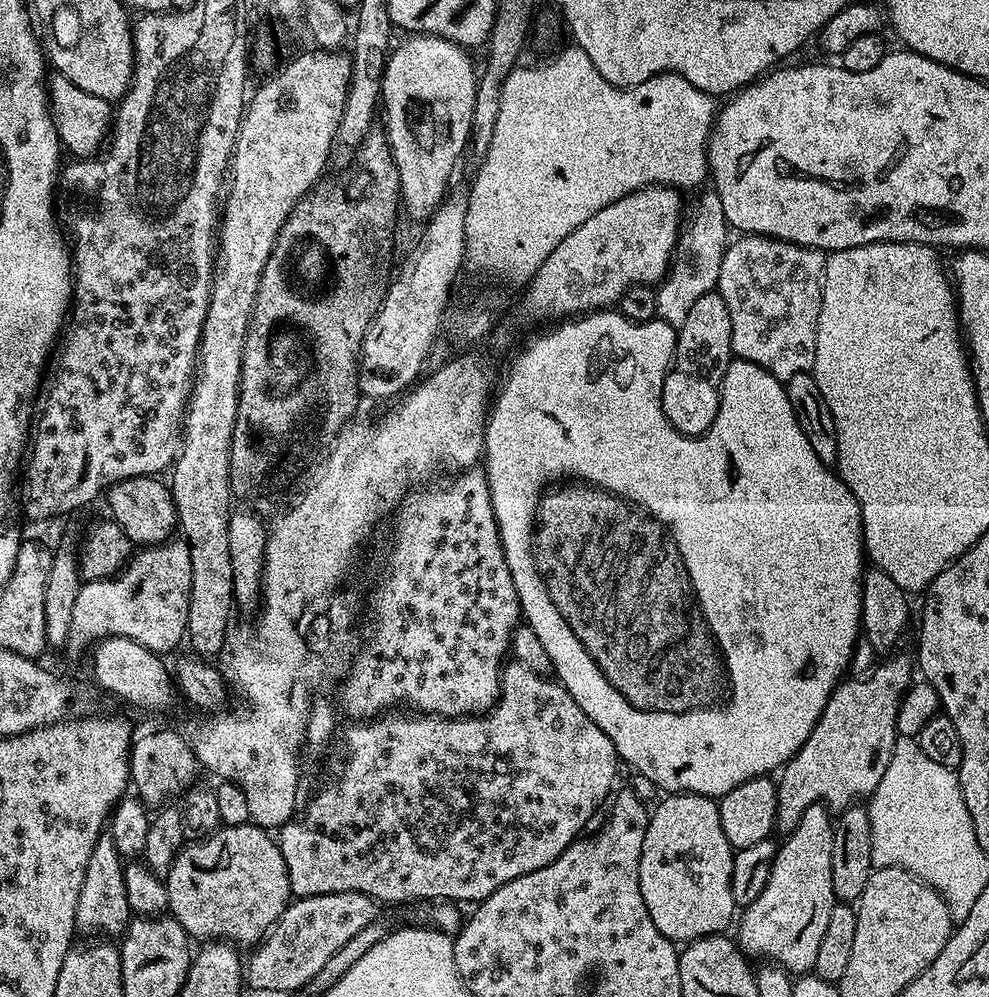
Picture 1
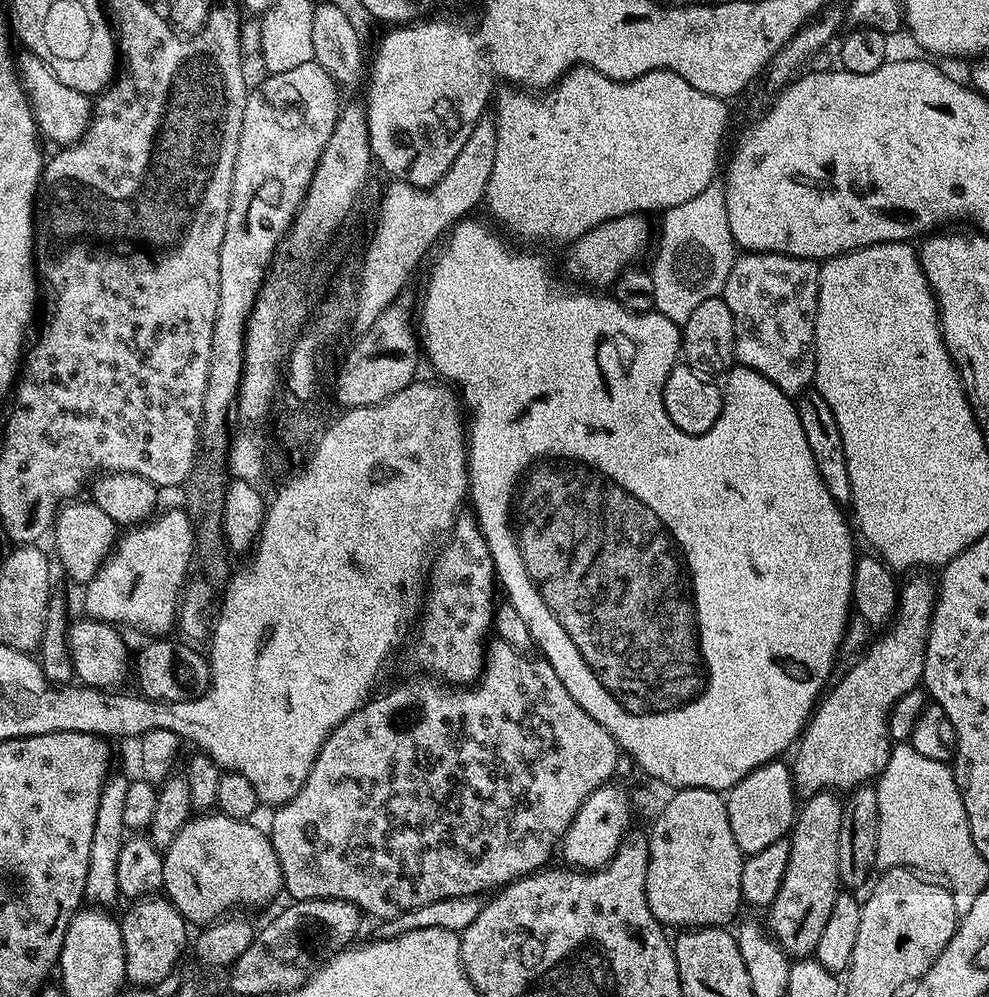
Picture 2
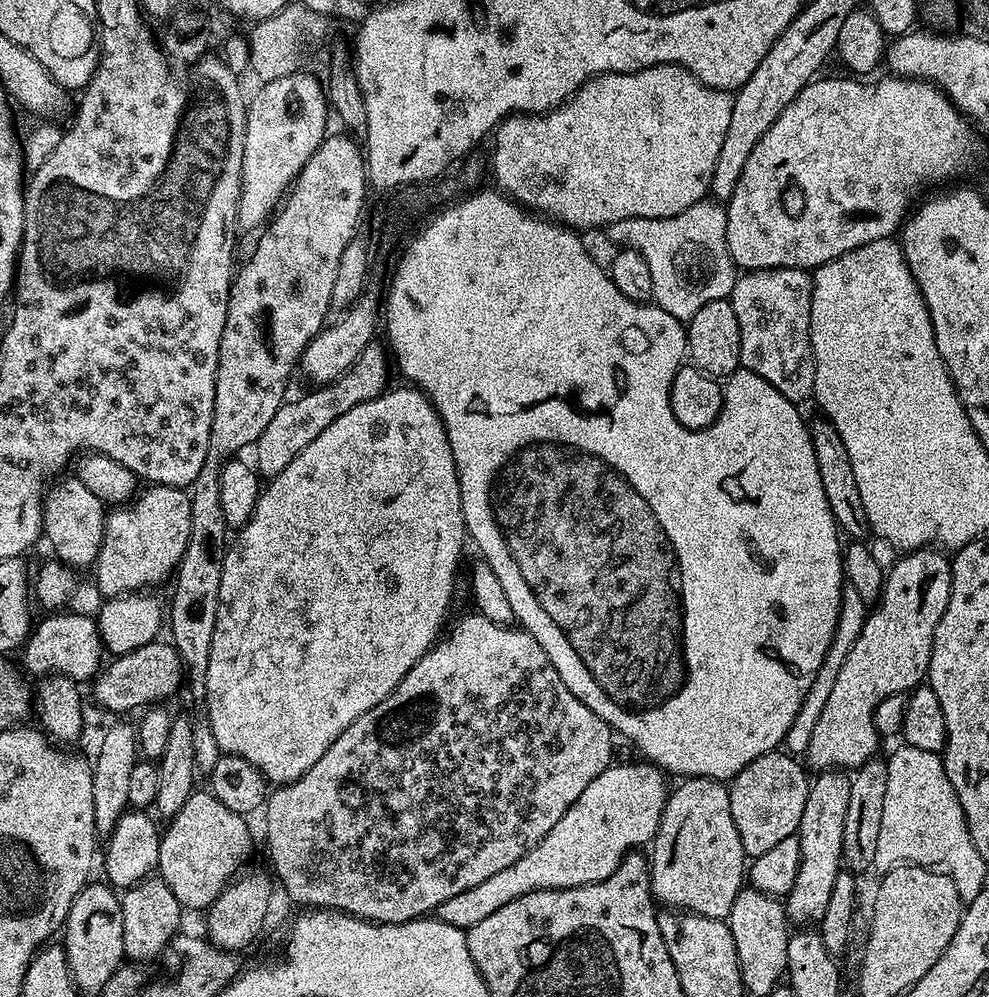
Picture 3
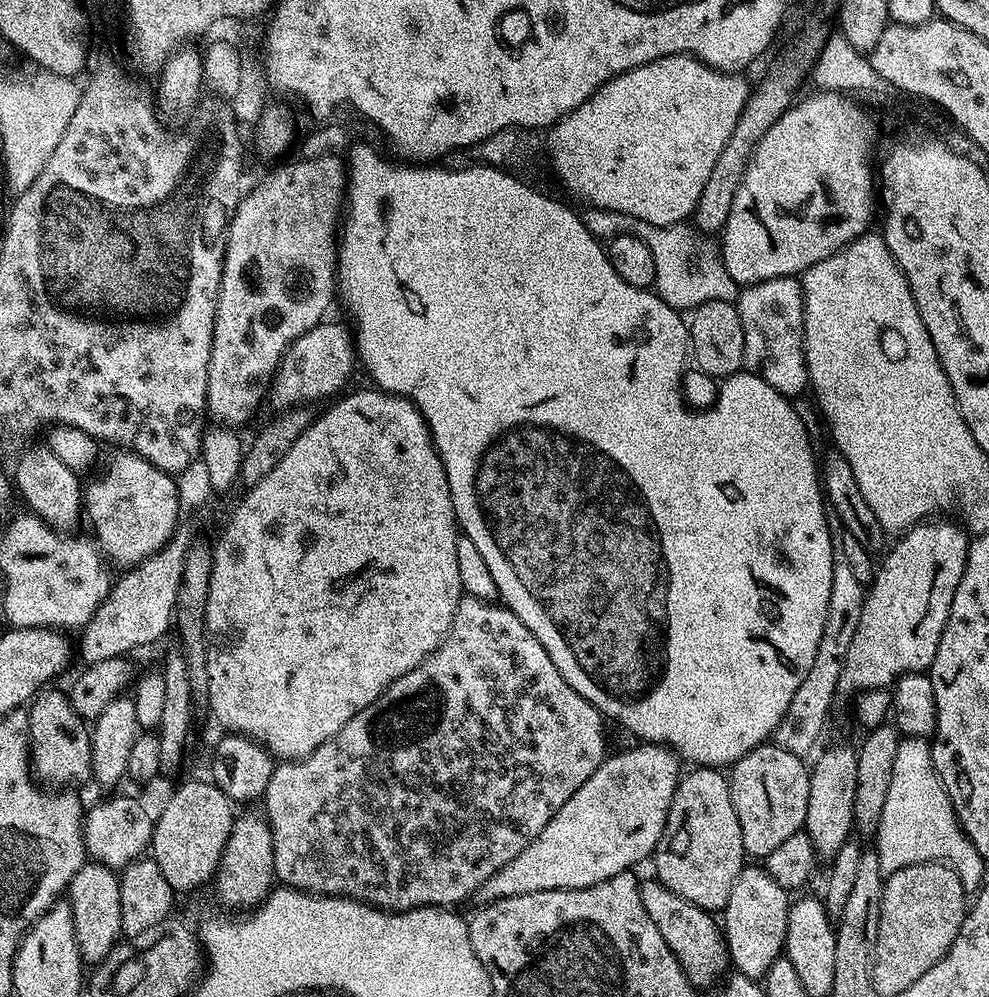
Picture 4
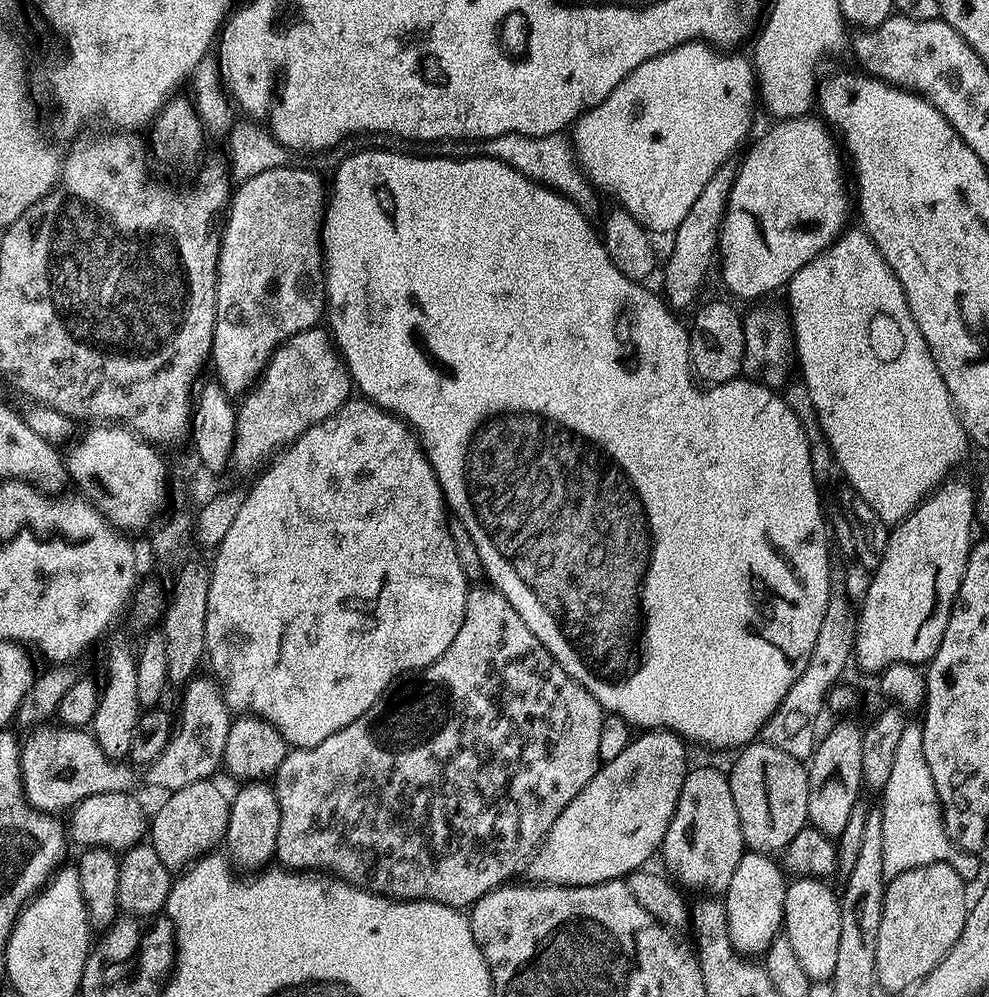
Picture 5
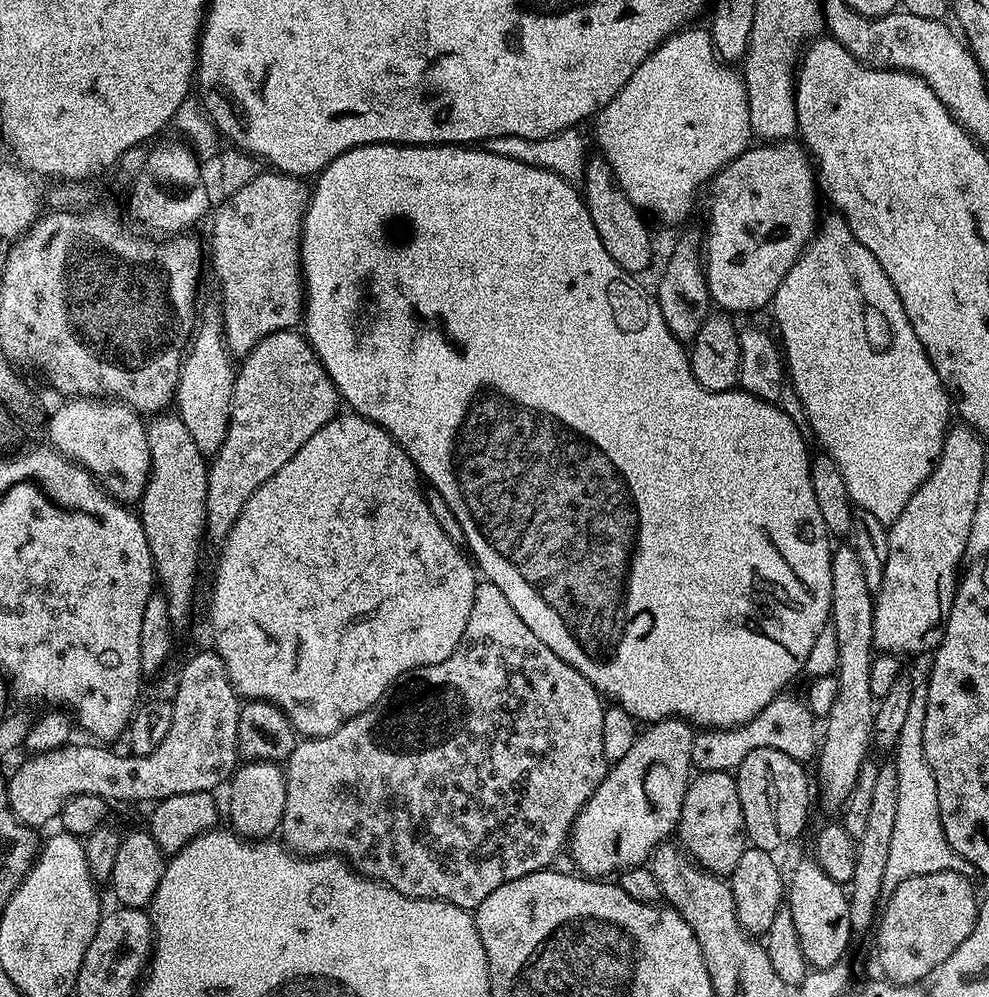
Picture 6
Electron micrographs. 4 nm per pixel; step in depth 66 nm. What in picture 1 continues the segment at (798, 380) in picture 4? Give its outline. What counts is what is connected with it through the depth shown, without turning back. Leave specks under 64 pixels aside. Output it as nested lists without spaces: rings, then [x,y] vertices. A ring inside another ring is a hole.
[[[744,234],[736,239],[724,252],[715,286],[722,302],[726,302],[726,310],[730,310],[733,357],[762,366],[782,382],[794,374],[811,373],[824,289],[825,253],[816,246],[807,248],[768,236]]]

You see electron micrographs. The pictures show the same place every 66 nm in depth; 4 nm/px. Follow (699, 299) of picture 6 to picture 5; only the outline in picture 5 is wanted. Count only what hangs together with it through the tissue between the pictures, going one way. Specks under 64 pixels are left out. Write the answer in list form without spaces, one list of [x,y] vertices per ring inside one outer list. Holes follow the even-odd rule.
[[[726,163],[716,171],[714,178],[706,182],[702,194],[698,194],[698,202],[690,206],[690,214],[682,218],[671,237],[672,250],[664,268],[664,293],[668,306],[681,312],[688,307],[691,309],[697,303],[697,296],[704,284],[710,262],[714,260],[720,242],[720,224],[724,221],[724,211],[730,198],[732,183],[736,177],[736,168]]]

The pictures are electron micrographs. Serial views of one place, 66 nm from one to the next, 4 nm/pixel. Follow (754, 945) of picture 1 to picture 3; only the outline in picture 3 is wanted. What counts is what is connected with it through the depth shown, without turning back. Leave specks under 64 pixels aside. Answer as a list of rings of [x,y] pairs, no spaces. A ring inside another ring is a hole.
[[[824,770],[811,777],[806,806],[800,823],[800,865],[798,878],[786,897],[786,915],[793,925],[812,926],[826,914],[834,878],[842,870],[842,830],[846,826],[846,809],[850,803],[850,776],[844,770]]]

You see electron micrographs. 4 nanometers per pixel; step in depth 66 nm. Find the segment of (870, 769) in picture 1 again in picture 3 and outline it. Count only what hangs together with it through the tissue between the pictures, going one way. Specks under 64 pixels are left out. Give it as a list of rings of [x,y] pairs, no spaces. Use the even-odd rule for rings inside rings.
[[[932,546],[917,548],[899,558],[901,560],[893,568],[887,569],[880,598],[867,613],[857,641],[843,653],[830,698],[827,699],[810,737],[806,753],[809,769],[855,770],[867,760],[873,759],[877,755],[876,747],[880,744],[880,736],[876,733],[876,707],[899,692],[911,692],[928,675],[934,630],[938,630],[938,622],[942,622],[942,614],[946,614],[946,602],[950,602],[952,566],[949,557]]]

